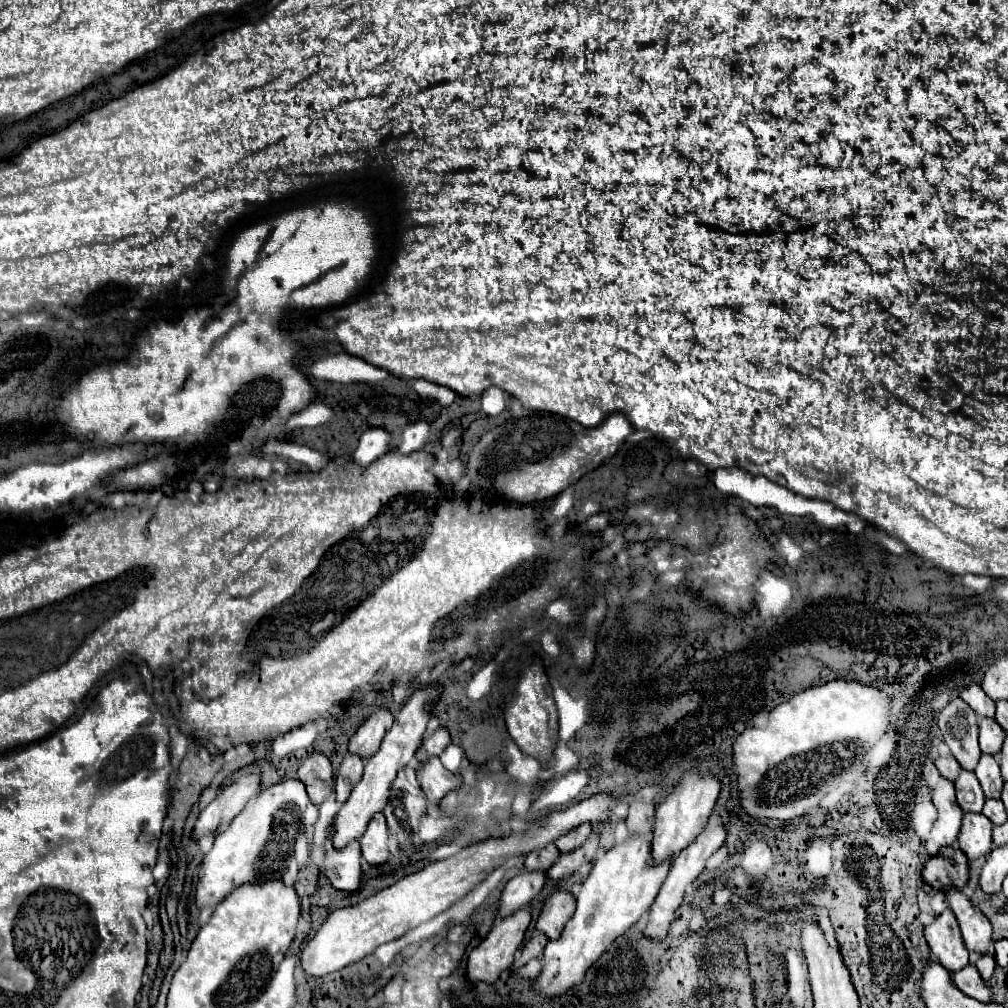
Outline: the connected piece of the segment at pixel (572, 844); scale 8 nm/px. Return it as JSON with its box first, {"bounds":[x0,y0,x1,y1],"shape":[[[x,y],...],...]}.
{"bounds":[555,829,589,853],"shape":[[[575,829],[575,831],[571,831],[571,833],[563,835],[563,837],[559,837],[559,839],[555,841],[555,847],[559,849],[559,853],[569,853],[569,851],[581,847],[581,845],[585,843],[587,837],[589,837],[587,831],[583,831],[583,829]]]}

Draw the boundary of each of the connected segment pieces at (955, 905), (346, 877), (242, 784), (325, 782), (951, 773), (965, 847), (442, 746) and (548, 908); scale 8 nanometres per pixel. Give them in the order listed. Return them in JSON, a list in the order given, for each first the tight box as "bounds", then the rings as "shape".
[{"bounds":[947,889,991,955],"shape":[[[951,889],[947,893],[947,901],[959,921],[961,935],[963,935],[967,949],[975,951],[975,953],[983,953],[983,955],[989,953],[989,947],[991,947],[989,919],[979,909],[975,909],[971,905],[971,901],[959,889]]]},{"bounds":[323,835,361,891],"shape":[[[331,835],[325,841],[325,857],[323,869],[331,881],[331,885],[339,891],[357,891],[361,885],[361,849],[359,843],[353,841],[347,849],[333,849]]]},{"bounds":[191,775,262,839],"shape":[[[243,775],[237,783],[223,787],[217,797],[199,813],[191,837],[201,839],[207,831],[215,831],[221,823],[229,823],[243,805],[262,790],[260,775]]]},{"bounds":[297,753,333,807],"shape":[[[313,753],[309,755],[297,771],[299,781],[303,781],[307,795],[315,807],[323,805],[333,793],[333,769],[325,755]]]},{"bounds":[935,757,961,781],"shape":[[[939,757],[935,761],[935,765],[937,765],[939,773],[943,777],[947,777],[949,781],[955,781],[959,777],[959,773],[961,773],[961,767],[959,767],[959,763],[957,763],[955,757]]]},{"bounds":[959,813,991,861],"shape":[[[965,813],[959,831],[959,849],[967,855],[969,861],[985,857],[991,851],[991,829],[991,821],[987,821],[987,817],[981,813]]]},{"bounds":[425,729,451,757],"shape":[[[437,729],[425,743],[425,751],[429,757],[439,757],[447,747],[449,747],[451,739],[449,739],[449,733],[447,729]]]},{"bounds":[537,891,575,939],"shape":[[[557,891],[553,893],[537,919],[537,929],[543,931],[549,939],[559,939],[565,923],[573,917],[575,913],[575,897],[567,891]]]}]

